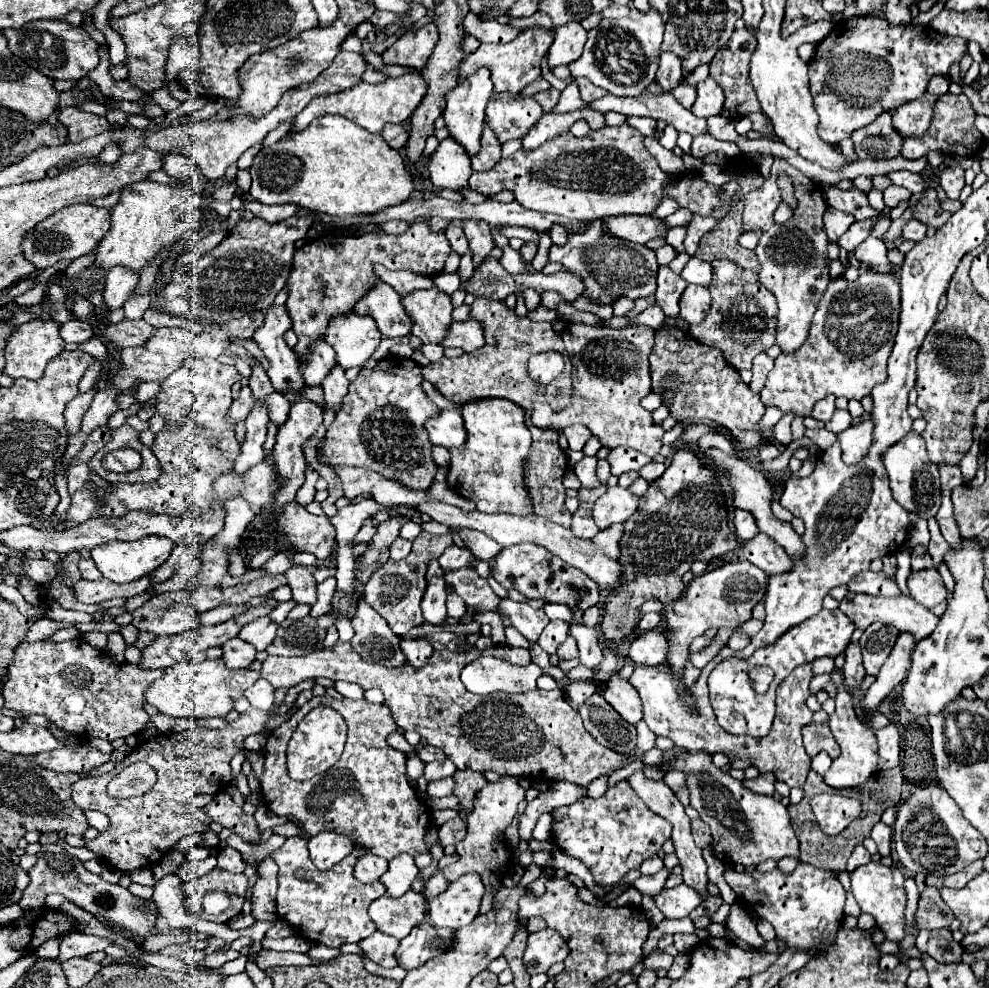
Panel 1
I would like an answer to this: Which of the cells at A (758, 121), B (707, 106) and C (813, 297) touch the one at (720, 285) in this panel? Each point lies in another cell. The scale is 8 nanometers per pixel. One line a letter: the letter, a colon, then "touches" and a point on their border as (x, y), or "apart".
A: apart
B: apart
C: touches (776, 302)

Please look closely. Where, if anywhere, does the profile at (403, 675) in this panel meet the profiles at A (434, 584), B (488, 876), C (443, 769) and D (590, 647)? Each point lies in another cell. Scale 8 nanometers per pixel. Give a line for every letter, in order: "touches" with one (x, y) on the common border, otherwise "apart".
A: apart
B: touches (511, 775)
C: touches (452, 762)
D: apart

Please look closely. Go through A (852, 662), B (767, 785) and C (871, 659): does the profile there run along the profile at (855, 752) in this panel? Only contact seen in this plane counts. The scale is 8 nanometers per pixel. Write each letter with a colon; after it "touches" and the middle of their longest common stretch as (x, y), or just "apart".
A: touches (844, 683)
B: apart
C: apart

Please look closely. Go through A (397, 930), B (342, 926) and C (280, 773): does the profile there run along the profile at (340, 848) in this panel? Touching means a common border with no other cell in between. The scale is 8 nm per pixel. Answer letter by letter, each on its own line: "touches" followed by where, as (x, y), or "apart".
A: apart
B: touches (315, 866)
C: touches (335, 833)

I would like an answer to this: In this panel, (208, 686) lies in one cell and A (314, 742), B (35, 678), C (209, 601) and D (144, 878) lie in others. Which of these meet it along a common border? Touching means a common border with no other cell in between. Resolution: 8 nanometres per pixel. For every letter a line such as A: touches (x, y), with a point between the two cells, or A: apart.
A: apart
B: touches (151, 684)
C: apart
D: apart

